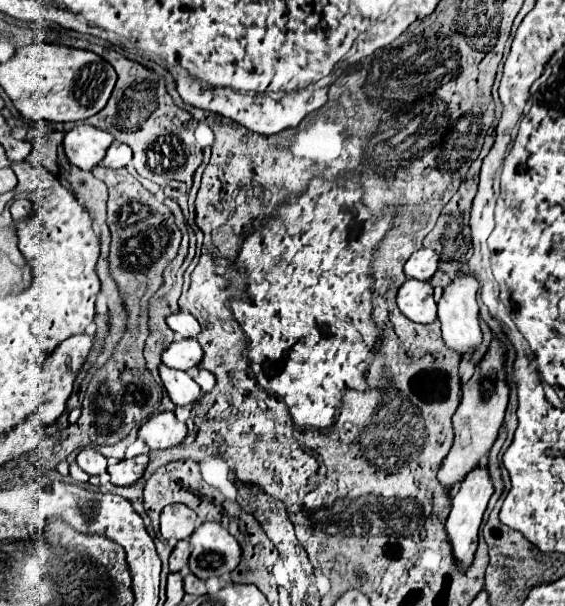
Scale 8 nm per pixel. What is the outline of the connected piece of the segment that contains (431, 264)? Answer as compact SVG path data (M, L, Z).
M419 249L407 259L403 271L405 271L405 277L429 281L437 271L437 263L439 263L439 257L437 253L433 253L433 249Z

